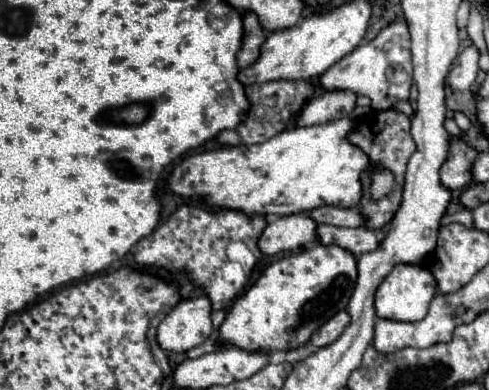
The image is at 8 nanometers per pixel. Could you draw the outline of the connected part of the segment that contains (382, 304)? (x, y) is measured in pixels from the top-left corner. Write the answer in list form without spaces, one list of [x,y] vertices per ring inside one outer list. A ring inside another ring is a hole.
[[[399,263],[393,271],[383,279],[375,293],[375,311],[377,317],[395,319],[395,321],[419,321],[427,315],[429,303],[437,293],[437,281],[427,267]]]

